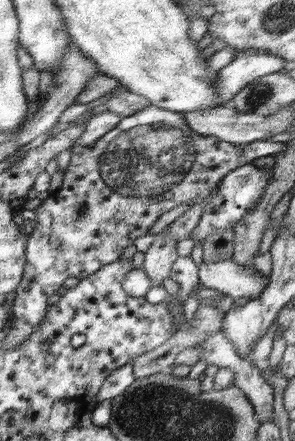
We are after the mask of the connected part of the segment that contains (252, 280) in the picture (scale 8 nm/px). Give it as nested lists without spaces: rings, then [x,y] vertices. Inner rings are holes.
[[[232,258],[218,263],[200,261],[198,276],[202,287],[226,294],[226,301],[246,296],[255,298],[268,286],[268,277],[262,277],[255,269],[236,264]]]

